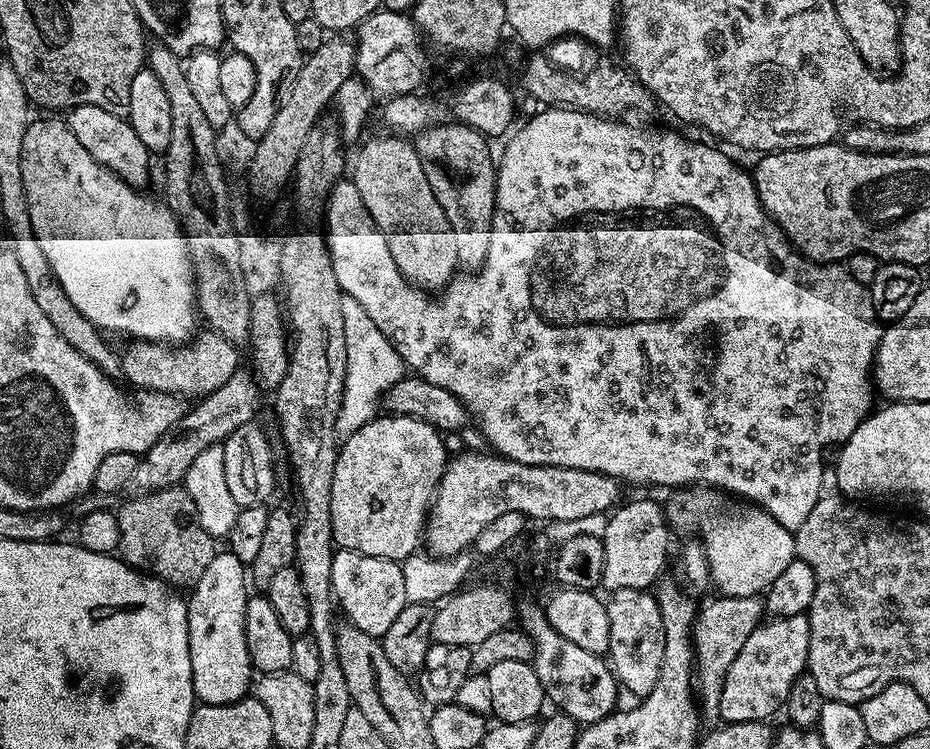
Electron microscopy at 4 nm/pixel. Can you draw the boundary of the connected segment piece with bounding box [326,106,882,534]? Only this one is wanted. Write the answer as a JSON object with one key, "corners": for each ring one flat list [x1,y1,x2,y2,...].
{"corners":[[548,106,540,112,525,128,520,128,516,132,516,137,504,148,504,153,498,156,498,171,496,174,496,212,492,215,492,227,490,237,492,241,488,244,488,253,484,256,484,265,480,268,477,276,460,276,448,281,443,289,444,297,440,300,440,308,431,308,423,291,417,290,408,282,400,272,392,251,388,245,389,237,372,221,370,210,362,202,362,194,358,194,355,183,351,179,341,178,331,189,328,204,328,232,326,231,326,243,328,253,332,258,332,268,336,272,336,277,340,283,340,290,344,296,354,298,366,314,386,334,386,338,398,350,398,354,403,358,405,365,415,375,421,376,424,380,434,382,434,386,442,386,442,390,450,390,464,403,469,413,480,423,480,428,484,431,484,436,493,444,495,451,503,456,505,460,522,462,535,468,573,468,574,470,594,470,607,476,612,476,618,481,632,484,661,484,664,488,676,488,679,484,713,484,716,488,726,488,730,492,737,492,740,496,752,500,753,505,759,506,763,511,769,512,775,520,790,533,796,533,806,522,810,510,820,500,822,489,820,483,824,480,824,448,833,444,838,446,848,440,850,434,854,432,858,425,871,413,872,380,870,377,870,362,875,361,876,348,880,345,880,334,882,331,881,321,876,315,875,308,872,307,872,297,869,289,852,279,848,274,847,267,839,263,818,264,804,259,799,252,795,251,784,231,780,229,771,216,765,212,760,205,760,199,756,193,756,185,752,182,752,177,747,171,736,168,736,164,724,152,719,152,716,148,707,148,704,144,691,144,688,140,683,140,680,136,667,136,666,133,646,132,628,124,619,124,619,119,605,118,591,110,581,110,579,108,568,108,565,106]]}

